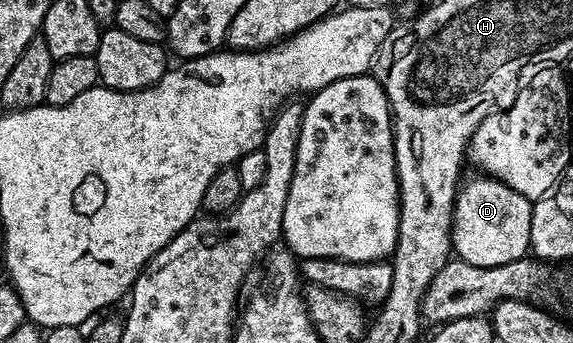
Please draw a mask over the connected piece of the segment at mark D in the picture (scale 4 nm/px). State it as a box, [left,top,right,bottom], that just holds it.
[451,176,532,266]

